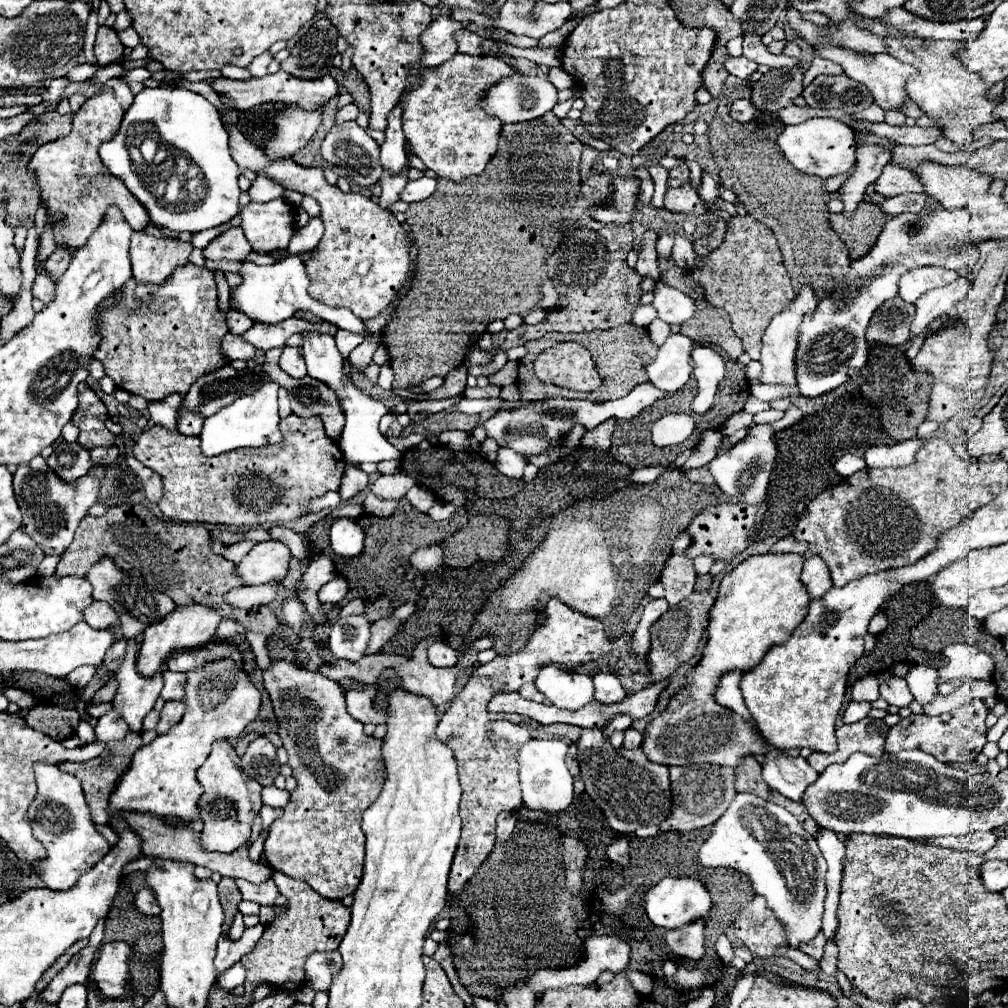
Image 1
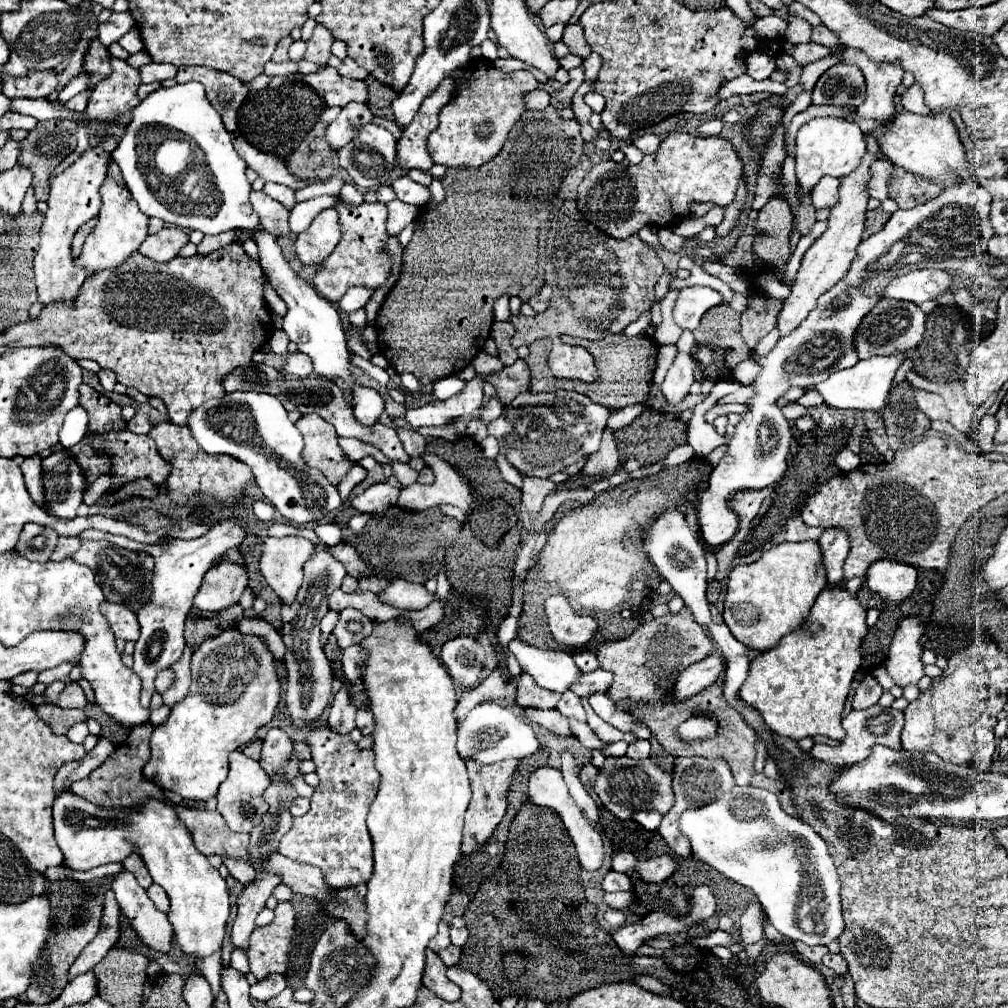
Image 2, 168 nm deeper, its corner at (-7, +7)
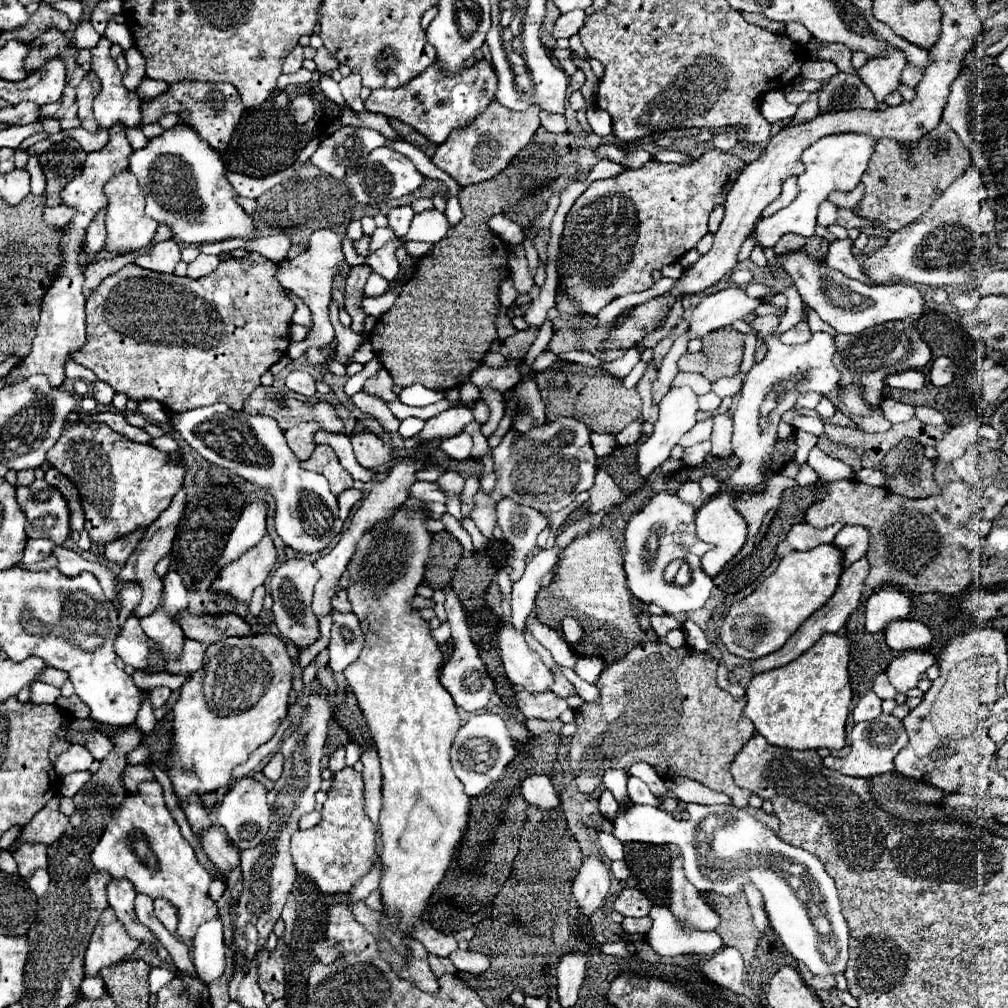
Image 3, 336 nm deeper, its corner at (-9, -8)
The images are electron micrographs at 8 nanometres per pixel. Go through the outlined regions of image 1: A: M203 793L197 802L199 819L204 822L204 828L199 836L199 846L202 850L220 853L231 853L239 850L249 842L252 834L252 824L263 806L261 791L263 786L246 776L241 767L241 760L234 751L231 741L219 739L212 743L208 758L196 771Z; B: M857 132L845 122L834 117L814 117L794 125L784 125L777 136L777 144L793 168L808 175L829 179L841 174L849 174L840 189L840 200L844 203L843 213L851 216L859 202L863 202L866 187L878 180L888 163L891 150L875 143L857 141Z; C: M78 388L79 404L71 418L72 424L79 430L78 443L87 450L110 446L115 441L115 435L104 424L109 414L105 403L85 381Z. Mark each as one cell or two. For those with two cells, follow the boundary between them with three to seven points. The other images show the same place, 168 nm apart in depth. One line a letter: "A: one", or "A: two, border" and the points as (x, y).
A: one
B: two, border (858, 142), (855, 154), (856, 161), (848, 173)
C: one

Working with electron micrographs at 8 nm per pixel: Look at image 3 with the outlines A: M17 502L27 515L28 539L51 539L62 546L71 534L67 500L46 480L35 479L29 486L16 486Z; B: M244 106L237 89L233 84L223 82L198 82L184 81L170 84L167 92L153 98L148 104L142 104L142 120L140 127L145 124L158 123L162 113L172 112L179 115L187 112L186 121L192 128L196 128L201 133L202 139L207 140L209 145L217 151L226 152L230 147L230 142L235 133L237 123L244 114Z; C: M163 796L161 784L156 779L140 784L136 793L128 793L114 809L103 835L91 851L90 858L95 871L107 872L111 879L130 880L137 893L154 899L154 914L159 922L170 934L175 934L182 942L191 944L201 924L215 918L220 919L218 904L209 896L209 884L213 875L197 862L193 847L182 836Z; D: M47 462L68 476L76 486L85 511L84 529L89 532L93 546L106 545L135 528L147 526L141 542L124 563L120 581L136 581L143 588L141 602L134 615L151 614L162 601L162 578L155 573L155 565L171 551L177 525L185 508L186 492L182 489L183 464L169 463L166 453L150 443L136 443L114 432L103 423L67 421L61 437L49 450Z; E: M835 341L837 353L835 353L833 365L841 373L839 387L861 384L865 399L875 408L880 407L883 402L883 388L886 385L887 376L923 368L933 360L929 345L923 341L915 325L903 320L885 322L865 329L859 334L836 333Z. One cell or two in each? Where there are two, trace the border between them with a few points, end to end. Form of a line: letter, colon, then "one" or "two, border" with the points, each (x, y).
A: one
B: one
C: two, border (154, 899), (162, 898), (167, 900), (174, 908), (177, 916), (175, 933)
D: two, border (181, 489), (165, 508), (148, 527)
E: one

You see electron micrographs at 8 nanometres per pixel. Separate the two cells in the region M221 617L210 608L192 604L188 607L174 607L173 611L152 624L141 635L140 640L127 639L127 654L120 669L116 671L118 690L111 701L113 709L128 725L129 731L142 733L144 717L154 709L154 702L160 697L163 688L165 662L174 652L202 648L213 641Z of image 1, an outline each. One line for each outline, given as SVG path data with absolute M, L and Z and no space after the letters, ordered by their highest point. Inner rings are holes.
M192 604L188 607L174 607L173 611L152 624L138 640L137 655L135 658L136 670L141 676L154 676L165 668L165 662L174 652L202 648L213 641L215 631L220 625L221 617L210 608L201 607L200 604Z
M127 639L127 654L115 672L118 690L111 704L129 731L142 733L144 717L154 709L154 702L163 688L163 670L151 677L141 676L135 664L137 649L138 640Z

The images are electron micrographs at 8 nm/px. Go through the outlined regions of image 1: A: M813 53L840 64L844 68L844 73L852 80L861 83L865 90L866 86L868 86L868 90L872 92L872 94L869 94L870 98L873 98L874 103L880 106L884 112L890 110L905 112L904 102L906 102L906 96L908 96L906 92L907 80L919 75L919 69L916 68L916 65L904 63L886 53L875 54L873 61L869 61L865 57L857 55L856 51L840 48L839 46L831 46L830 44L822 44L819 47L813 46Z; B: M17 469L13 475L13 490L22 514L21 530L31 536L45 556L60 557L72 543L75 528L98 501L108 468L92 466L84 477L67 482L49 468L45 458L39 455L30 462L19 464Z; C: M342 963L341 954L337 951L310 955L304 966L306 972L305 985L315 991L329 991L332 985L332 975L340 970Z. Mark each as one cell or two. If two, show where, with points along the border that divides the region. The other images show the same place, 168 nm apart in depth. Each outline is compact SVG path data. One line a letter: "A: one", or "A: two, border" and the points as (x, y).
A: one
B: one
C: one

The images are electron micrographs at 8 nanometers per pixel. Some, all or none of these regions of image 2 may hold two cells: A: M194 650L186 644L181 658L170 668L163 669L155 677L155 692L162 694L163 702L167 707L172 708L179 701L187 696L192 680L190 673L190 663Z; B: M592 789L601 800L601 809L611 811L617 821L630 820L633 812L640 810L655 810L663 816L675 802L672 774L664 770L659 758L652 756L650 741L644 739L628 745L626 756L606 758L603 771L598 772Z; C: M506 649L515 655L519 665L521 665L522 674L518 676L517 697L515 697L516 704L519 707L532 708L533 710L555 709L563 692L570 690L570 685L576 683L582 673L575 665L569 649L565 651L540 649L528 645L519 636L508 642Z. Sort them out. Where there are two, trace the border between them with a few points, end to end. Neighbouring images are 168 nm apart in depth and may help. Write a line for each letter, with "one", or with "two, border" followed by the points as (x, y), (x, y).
A: two, border (170, 668), (173, 677), (162, 693)
B: two, border (625, 756), (637, 760), (651, 756)
C: two, border (522, 673), (527, 673), (536, 684), (562, 693)

